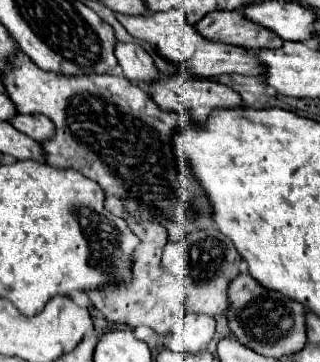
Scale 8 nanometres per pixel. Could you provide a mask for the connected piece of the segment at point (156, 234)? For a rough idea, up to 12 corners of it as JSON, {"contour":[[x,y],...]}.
{"contour":[[123,203],[105,207],[141,239],[133,281],[87,295],[107,321],[171,329],[183,299],[161,269],[167,233],[127,219]]}

